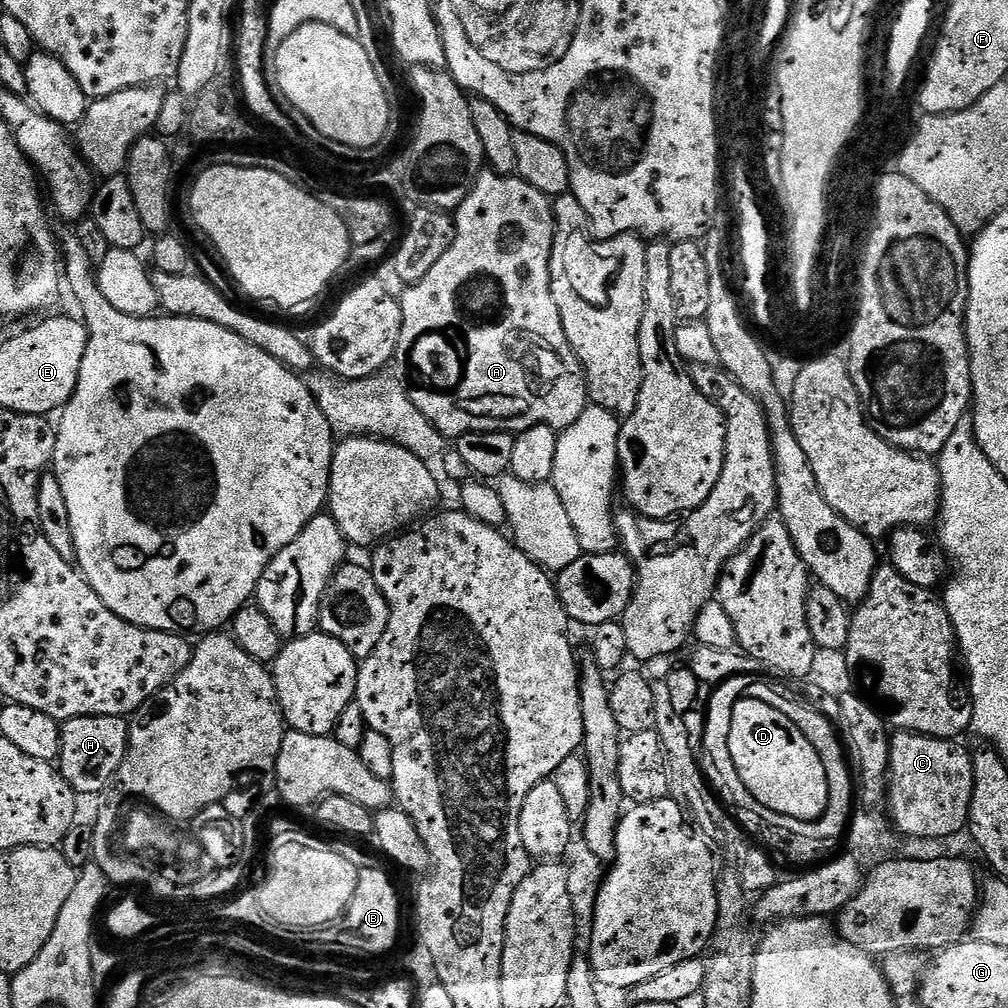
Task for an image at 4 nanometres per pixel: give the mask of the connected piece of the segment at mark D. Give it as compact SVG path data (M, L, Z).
M741 698L732 711L730 734L728 735L730 758L750 794L758 798L762 806L782 814L786 818L799 820L819 820L828 811L828 783L826 766L814 746L774 706Z

